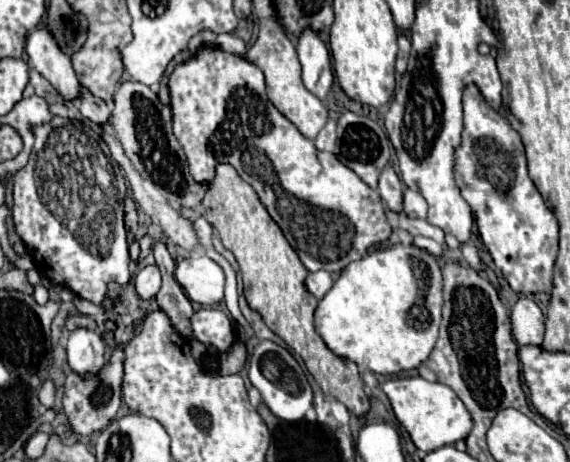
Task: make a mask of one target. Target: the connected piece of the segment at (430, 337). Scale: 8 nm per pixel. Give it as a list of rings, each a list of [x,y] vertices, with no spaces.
[[[414,245],[380,247],[364,255],[360,261],[350,263],[332,289],[320,299],[316,307],[316,331],[330,351],[338,357],[354,361],[358,367],[368,367],[378,375],[396,375],[400,371],[416,369],[424,363],[438,339],[442,321],[442,273],[436,257]]]

